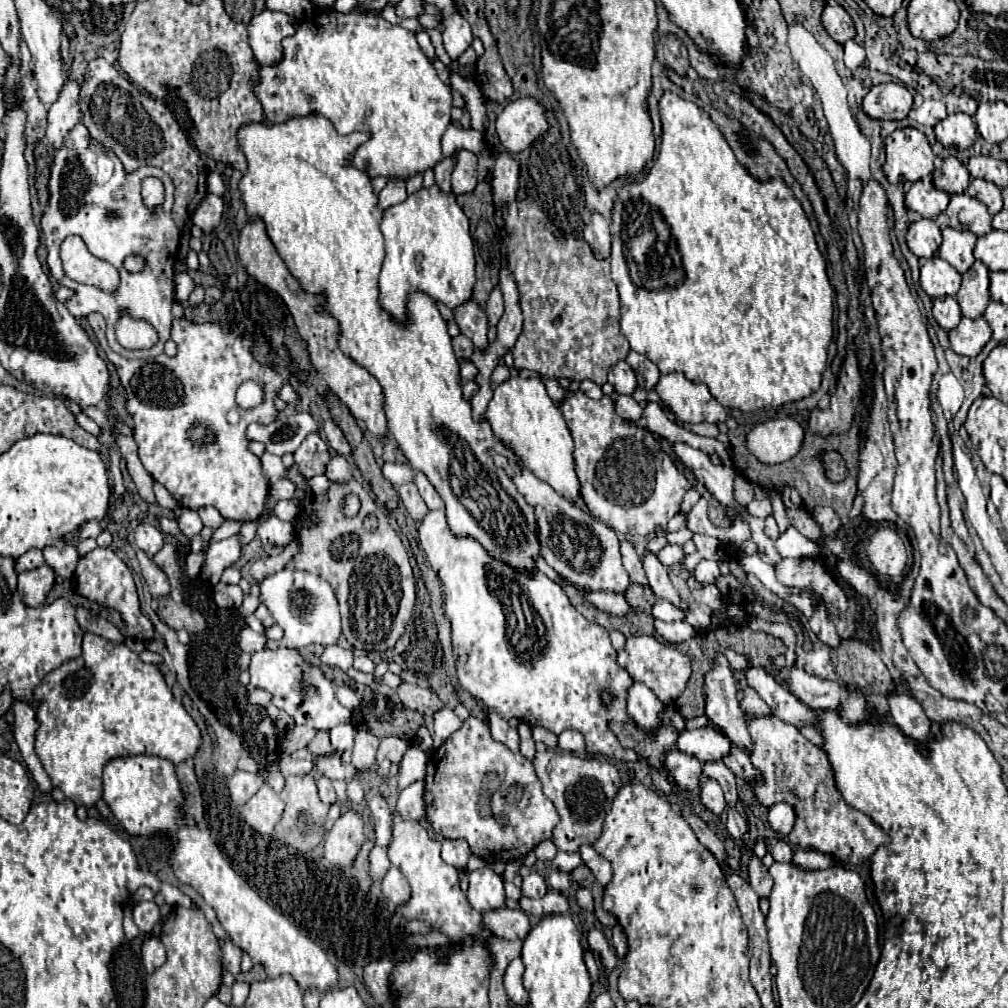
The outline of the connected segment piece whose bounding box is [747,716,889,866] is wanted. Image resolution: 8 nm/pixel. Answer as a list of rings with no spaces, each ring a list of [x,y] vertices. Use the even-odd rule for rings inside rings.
[[[777,716],[747,718],[747,724],[753,738],[749,756],[763,774],[763,786],[753,786],[753,792],[767,808],[777,802],[787,802],[795,808],[797,822],[789,834],[791,846],[829,852],[841,864],[857,866],[869,860],[879,846],[889,844],[889,836],[867,814],[845,802],[835,786],[827,754],[819,746],[811,744],[795,726],[785,724]]]

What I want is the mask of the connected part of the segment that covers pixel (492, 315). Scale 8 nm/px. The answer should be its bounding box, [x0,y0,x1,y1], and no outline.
[485,286,503,326]

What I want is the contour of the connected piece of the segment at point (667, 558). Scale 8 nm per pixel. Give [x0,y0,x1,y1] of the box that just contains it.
[657,544,685,568]

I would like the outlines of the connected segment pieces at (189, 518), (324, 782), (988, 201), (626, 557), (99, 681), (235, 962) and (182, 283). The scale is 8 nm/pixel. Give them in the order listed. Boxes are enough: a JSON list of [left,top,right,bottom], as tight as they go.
[[177,508,203,536],[317,776,337,804],[967,178,1003,216],[621,542,647,586],[35,634,201,808],[221,942,241,974],[175,272,195,302]]

